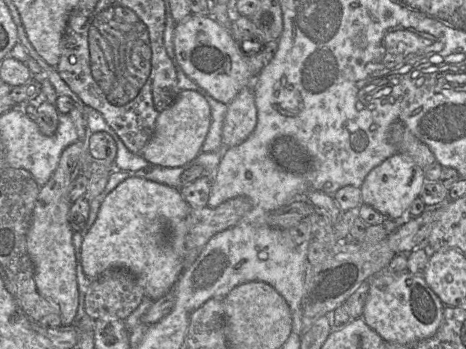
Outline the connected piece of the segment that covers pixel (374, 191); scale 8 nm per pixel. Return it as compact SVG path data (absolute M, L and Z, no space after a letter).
M395 153L366 176L360 187L362 203L370 205L386 218L399 218L409 209L413 201L419 198L424 182L424 170L410 157Z

